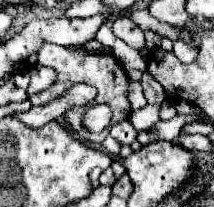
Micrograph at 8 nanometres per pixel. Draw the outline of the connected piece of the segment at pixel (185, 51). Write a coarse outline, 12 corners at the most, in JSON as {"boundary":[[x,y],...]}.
{"boundary":[[185,40],[173,42],[173,52],[181,62],[193,62],[197,48]]}

